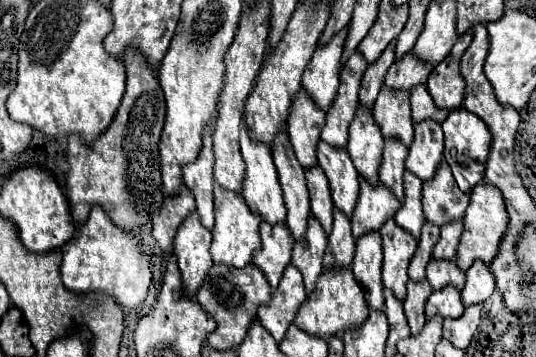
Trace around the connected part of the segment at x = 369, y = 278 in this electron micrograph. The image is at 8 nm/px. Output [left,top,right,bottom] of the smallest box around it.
[351,233,383,309]

